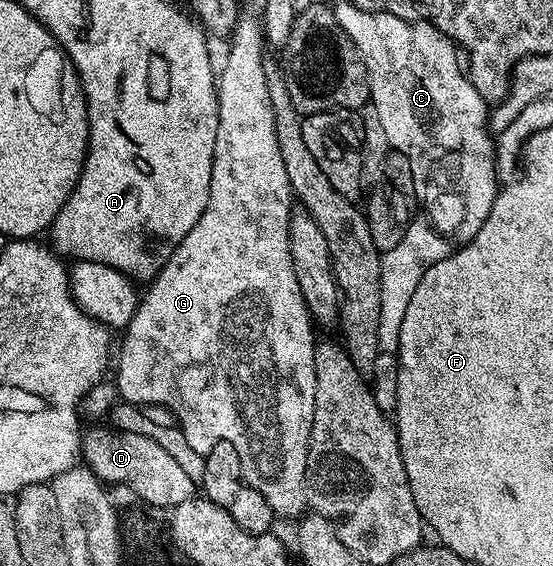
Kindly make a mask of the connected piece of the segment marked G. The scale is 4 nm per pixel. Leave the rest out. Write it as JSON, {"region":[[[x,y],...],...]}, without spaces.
{"region":[[[246,19],[239,20],[234,27],[234,32],[228,38],[228,44],[230,44],[230,50],[226,53],[226,62],[220,65],[220,72],[216,77],[218,126],[216,127],[216,143],[212,159],[208,207],[204,207],[204,215],[200,215],[200,219],[196,219],[196,227],[192,227],[192,231],[188,231],[188,235],[184,235],[184,239],[178,244],[176,251],[172,251],[170,258],[162,264],[162,269],[158,272],[157,277],[145,286],[146,291],[144,289],[141,294],[138,309],[121,334],[123,335],[122,350],[119,353],[117,350],[116,353],[116,365],[118,361],[116,384],[119,398],[123,402],[130,402],[141,407],[163,405],[164,408],[171,409],[175,417],[173,420],[182,429],[185,438],[188,439],[189,446],[194,451],[205,455],[208,451],[212,451],[212,447],[216,447],[218,441],[232,443],[232,447],[240,459],[242,478],[246,480],[246,484],[252,486],[260,495],[264,495],[268,507],[279,518],[294,516],[297,518],[307,508],[304,475],[308,463],[312,415],[316,403],[315,326],[312,324],[308,307],[304,303],[304,295],[300,295],[300,283],[296,283],[296,271],[292,267],[292,251],[288,251],[288,223],[292,208],[292,194],[288,171],[284,171],[284,159],[280,159],[280,143],[276,141],[274,112],[272,111],[272,103],[268,99],[268,87],[262,66],[264,32],[261,24],[255,23],[253,25]]]}

